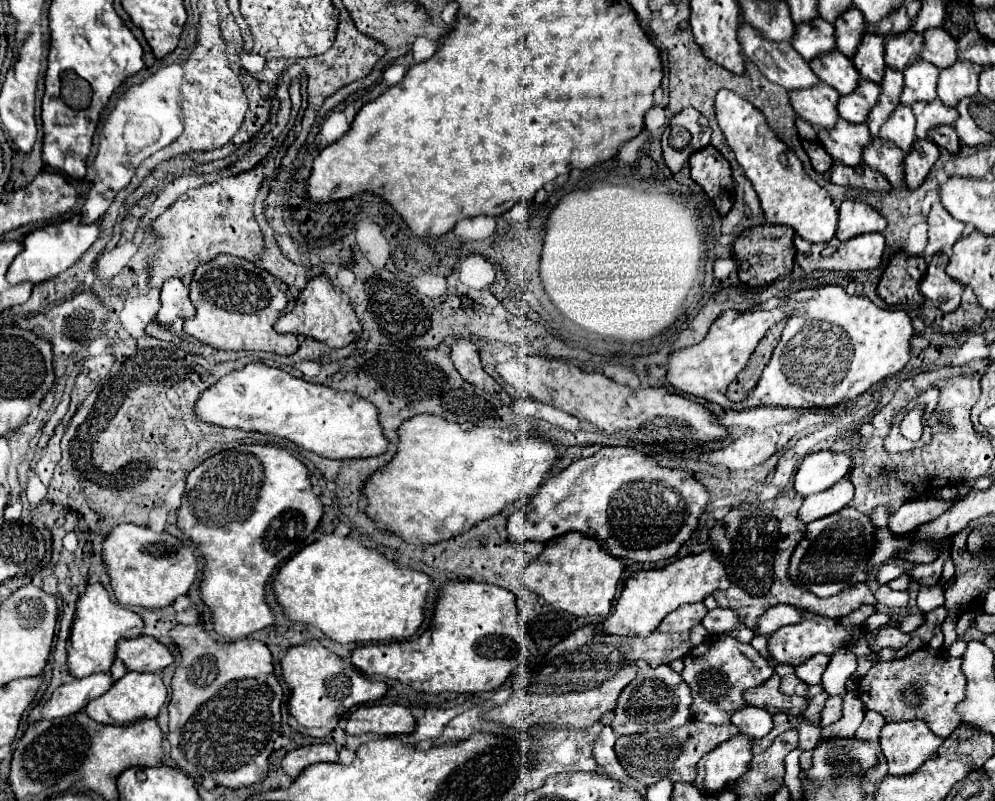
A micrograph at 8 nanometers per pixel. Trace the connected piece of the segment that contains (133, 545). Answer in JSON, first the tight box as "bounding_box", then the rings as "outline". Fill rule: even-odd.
{"bounding_box":[102,524,198,608],"outline":[[[118,524],[102,542],[102,562],[110,576],[114,596],[124,606],[164,608],[176,596],[186,594],[198,574],[196,552],[166,532],[152,532],[144,526]]]}

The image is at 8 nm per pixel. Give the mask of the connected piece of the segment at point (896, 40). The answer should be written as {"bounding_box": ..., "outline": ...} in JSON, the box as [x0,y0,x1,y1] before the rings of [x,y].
{"bounding_box":[884,30,924,70],"outline":[[[912,30],[902,32],[902,34],[886,36],[886,50],[884,50],[886,66],[896,68],[896,70],[904,70],[906,64],[910,64],[912,60],[920,58],[922,42],[924,42],[922,34],[912,32]]]}

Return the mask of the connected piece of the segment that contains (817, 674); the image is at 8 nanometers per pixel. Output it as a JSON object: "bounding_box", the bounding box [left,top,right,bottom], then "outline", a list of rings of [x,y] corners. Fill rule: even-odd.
{"bounding_box":[796,654,830,684],"outline":[[[816,654],[812,658],[808,658],[804,664],[800,664],[796,668],[796,676],[806,682],[806,684],[820,684],[820,678],[824,674],[824,668],[828,666],[830,656],[826,654]]]}

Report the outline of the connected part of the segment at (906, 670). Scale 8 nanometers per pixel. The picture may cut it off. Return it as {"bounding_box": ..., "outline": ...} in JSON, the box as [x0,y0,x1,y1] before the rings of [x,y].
{"bounding_box":[858,646,966,738],"outline":[[[924,646],[900,660],[874,664],[868,674],[860,678],[858,696],[868,710],[882,714],[886,722],[922,720],[936,736],[948,738],[960,724],[960,714],[956,714],[954,708],[964,700],[966,692],[966,676],[960,664],[962,658],[952,658],[946,648],[932,650]]]}

